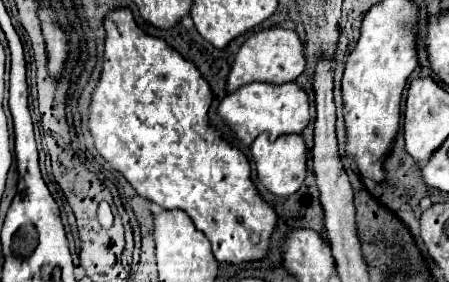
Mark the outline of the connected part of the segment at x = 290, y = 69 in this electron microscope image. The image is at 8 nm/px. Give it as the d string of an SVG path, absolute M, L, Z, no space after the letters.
M282 27L264 29L260 33L254 33L252 37L248 37L244 41L244 45L238 49L238 53L230 65L228 79L226 79L226 93L232 93L238 87L242 87L246 83L254 83L254 81L272 83L272 85L294 81L304 71L304 65L306 65L304 47L302 47L296 31L282 29Z

